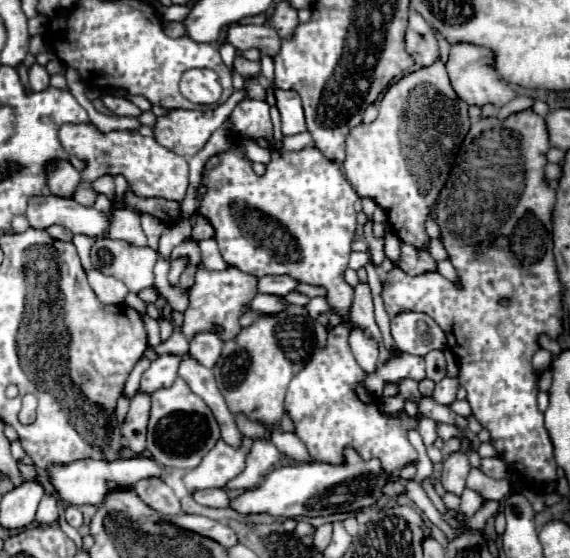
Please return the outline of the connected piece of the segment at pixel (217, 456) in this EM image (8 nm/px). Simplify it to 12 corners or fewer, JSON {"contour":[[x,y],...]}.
{"contour":[[218,439],[184,475],[186,489],[224,487],[244,471],[254,439],[242,449]]}

